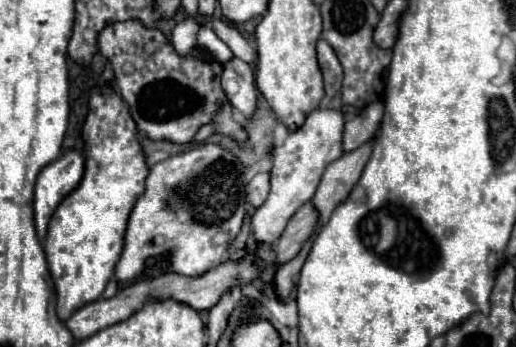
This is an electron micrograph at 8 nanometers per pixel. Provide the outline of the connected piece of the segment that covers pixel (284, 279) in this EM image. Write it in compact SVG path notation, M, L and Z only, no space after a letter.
M309 240L309 242L303 246L303 250L301 250L293 260L289 260L289 262L285 262L285 264L281 264L281 266L277 268L275 282L273 282L277 296L287 298L289 292L293 290L293 286L295 286L295 282L297 282L297 278L299 278L299 268L303 266L303 260L307 258L307 252L311 250L311 244L313 244L313 240Z

